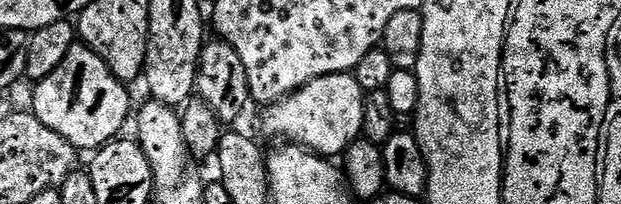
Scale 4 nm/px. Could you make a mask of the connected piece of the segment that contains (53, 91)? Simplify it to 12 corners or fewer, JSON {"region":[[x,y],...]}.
{"region":[[76,42],[34,85],[38,120],[75,149],[115,130],[116,80]]}

